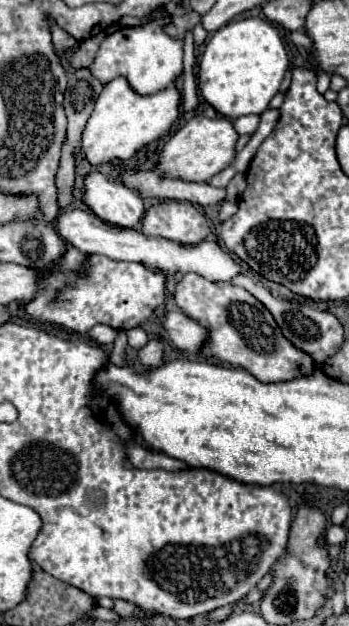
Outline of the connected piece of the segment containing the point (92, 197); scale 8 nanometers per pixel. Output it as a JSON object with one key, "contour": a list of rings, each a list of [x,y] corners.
{"contour":[[[94,170],[84,178],[82,202],[104,222],[120,228],[136,228],[144,216],[142,198],[124,184]]]}

